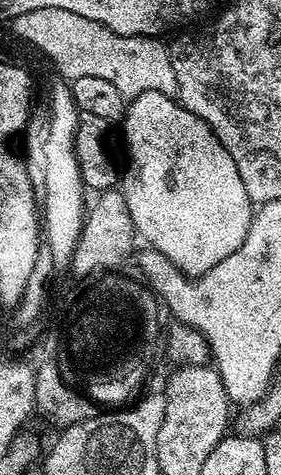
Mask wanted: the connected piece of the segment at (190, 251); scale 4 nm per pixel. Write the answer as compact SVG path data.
M148 91L140 94L139 97L133 98L129 102L126 116L124 118L124 126L126 125L126 149L130 152L130 166L124 169L124 192L126 194L126 202L128 203L128 211L134 220L134 228L137 236L142 237L149 245L160 255L171 261L181 273L186 274L191 279L197 279L202 274L207 273L212 267L216 267L216 263L220 263L228 255L235 253L242 246L246 233L250 229L250 218L252 216L252 202L248 191L244 191L244 183L240 179L240 171L236 171L236 163L232 159L232 155L220 143L220 139L216 139L216 135L210 130L210 125L204 123L204 119L200 119L192 111L188 111L174 97L168 95L160 95L158 91Z

